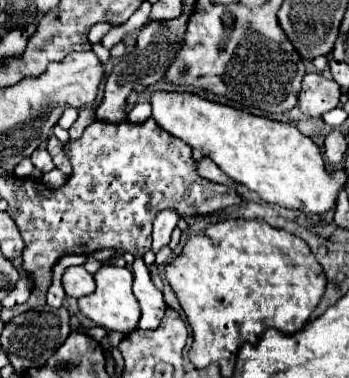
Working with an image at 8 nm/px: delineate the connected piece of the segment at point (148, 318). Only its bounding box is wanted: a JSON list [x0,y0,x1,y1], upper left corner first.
[131,258,165,330]

